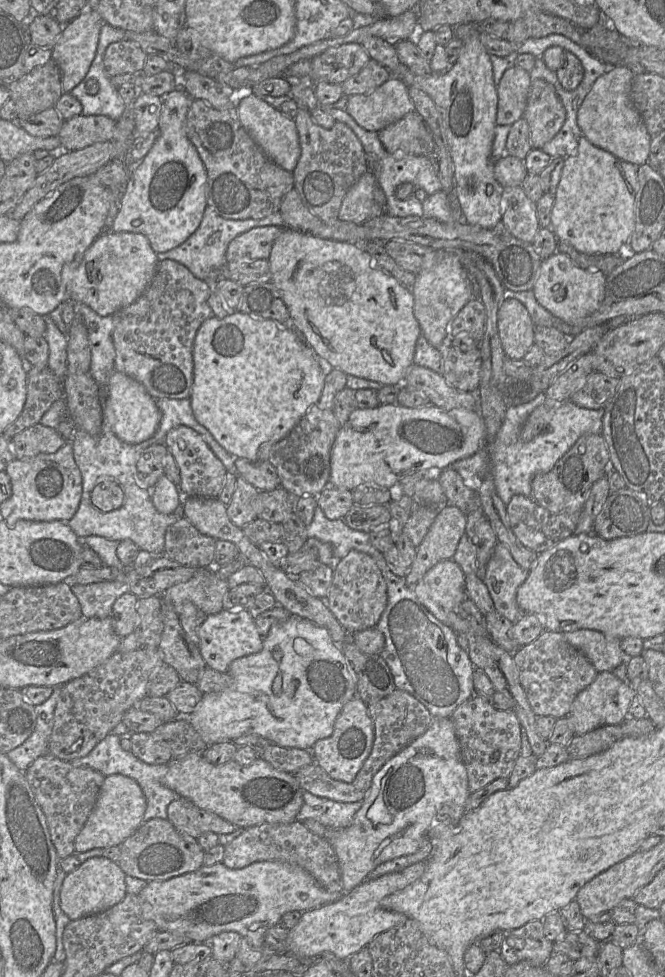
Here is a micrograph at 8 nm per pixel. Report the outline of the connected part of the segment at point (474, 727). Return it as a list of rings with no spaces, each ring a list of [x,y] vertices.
[[[473,695],[458,706],[450,718],[467,771],[469,792],[481,789],[497,778],[508,779],[521,749],[522,726],[515,712],[497,710],[488,699]]]

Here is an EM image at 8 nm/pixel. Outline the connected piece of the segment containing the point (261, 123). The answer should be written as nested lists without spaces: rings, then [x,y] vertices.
[[[241,87],[239,90],[245,96],[243,99],[239,95],[237,97],[236,109],[242,127],[268,159],[292,173],[301,155],[294,118],[285,116],[279,109],[252,94],[251,87]]]

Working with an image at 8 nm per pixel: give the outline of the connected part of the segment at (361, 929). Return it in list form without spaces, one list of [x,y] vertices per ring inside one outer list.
[[[420,861],[400,872],[365,880],[351,892],[344,893],[339,900],[302,912],[298,923],[289,930],[288,953],[305,958],[330,952],[339,959],[347,960],[360,949],[367,947],[377,935],[407,921],[406,915],[382,908],[380,903],[387,896],[417,881],[424,874],[427,865],[427,861]]]

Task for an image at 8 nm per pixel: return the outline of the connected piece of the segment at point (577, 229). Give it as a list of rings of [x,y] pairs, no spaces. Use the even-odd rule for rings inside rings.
[[[582,136],[577,153],[565,157],[555,193],[550,228],[557,240],[588,255],[616,255],[627,249],[635,229],[638,167],[593,145]]]

